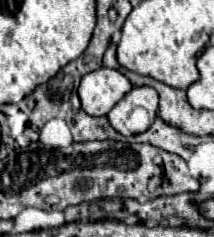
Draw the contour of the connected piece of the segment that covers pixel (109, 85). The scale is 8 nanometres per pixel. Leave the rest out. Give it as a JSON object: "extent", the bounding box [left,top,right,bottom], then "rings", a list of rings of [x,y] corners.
{"extent":[78,68,132,116],"rings":[[[98,68],[86,74],[78,86],[82,110],[90,116],[104,116],[112,106],[132,90],[130,80],[112,68]]]}

